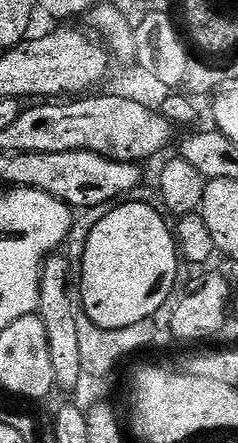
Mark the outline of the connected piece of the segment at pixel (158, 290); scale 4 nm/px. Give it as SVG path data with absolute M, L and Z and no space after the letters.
M122 202L111 207L104 214L104 218L96 222L89 238L84 241L83 248L86 249L82 252L82 264L80 260L82 307L85 319L104 330L120 330L144 322L175 295L174 287L178 284L180 253L175 233L171 225L170 228L166 225L167 217L161 211L158 213L150 204L126 203L130 202Z

